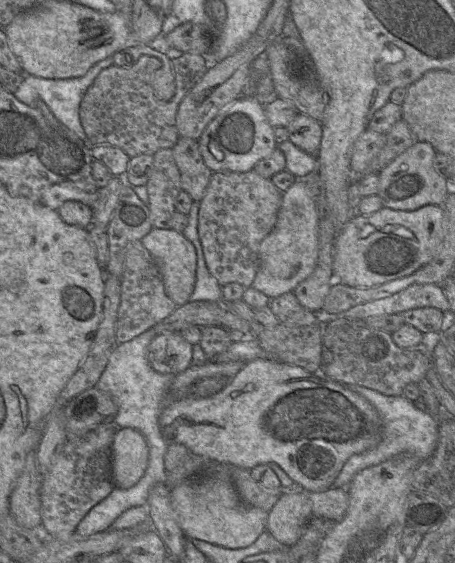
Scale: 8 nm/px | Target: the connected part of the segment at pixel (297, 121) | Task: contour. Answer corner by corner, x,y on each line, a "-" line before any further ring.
298,113
292,122
284,127
288,131
289,140
306,153
317,156
322,139
320,122
310,116

